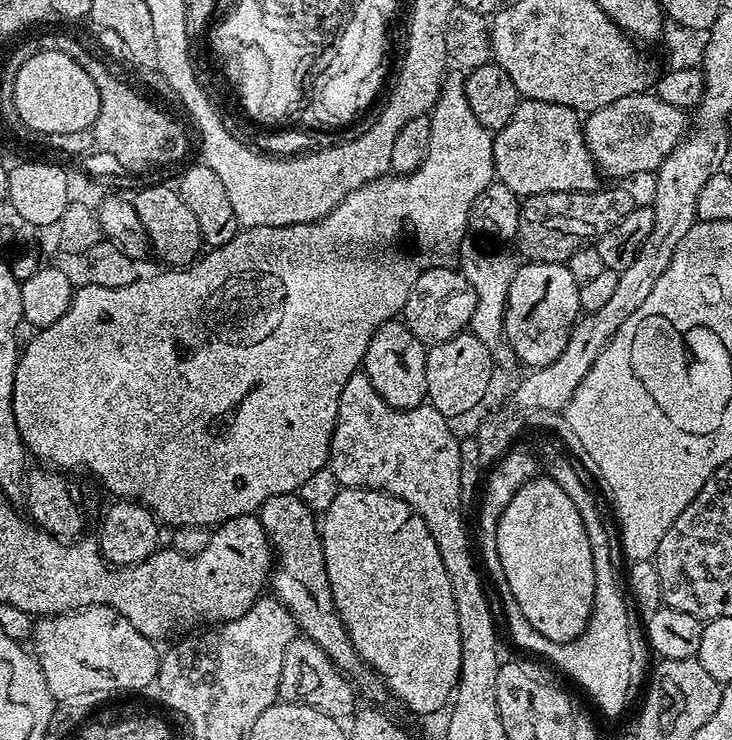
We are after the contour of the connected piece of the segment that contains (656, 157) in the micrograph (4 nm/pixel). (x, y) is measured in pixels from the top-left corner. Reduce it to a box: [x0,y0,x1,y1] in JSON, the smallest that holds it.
[582,91,690,177]

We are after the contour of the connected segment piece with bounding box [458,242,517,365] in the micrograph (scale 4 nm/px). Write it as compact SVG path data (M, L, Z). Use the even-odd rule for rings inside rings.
M465 243L458 253L459 271L474 286L476 291L476 305L470 330L492 352L493 361L497 365L504 364L513 359L512 350L508 347L504 338L504 307L508 297L508 287L512 281L512 275L516 273L517 265L504 252L491 252L480 244Z

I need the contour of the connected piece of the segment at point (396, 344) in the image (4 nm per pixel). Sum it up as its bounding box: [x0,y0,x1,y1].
[362,319,426,408]

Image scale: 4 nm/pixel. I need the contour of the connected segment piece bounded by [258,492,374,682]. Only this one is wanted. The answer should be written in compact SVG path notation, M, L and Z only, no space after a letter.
M287 492L261 504L258 515L264 533L272 541L274 549L271 591L277 600L288 607L290 614L296 619L297 629L318 646L322 646L324 653L345 676L356 682L373 679L372 669L360 659L358 650L354 650L350 634L336 612L330 582L326 578L324 547L320 541L318 520L312 509L299 495Z

